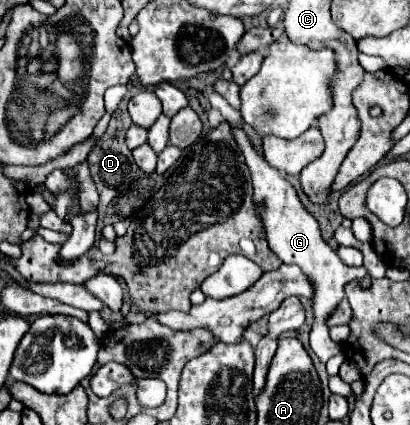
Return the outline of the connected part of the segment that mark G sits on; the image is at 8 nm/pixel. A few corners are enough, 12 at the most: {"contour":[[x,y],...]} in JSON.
{"contour":[[232,129],[252,171],[270,249],[310,279],[310,347],[344,353],[328,317],[344,285],[366,277],[340,261],[296,189]]}

